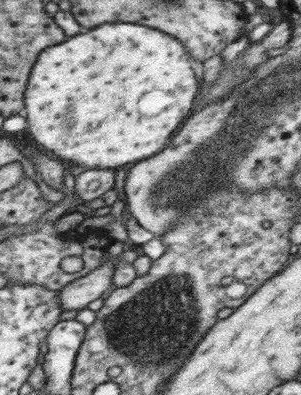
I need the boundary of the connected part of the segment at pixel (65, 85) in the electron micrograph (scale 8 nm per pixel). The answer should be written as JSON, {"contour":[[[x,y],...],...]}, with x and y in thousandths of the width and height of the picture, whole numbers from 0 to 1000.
{"contour":[[[352,58],[339,68],[306,73],[299,84],[272,84],[239,94],[219,109],[199,109],[186,119],[166,119],[140,132],[140,149],[126,149],[116,159],[106,187],[96,200],[86,228],[86,281],[93,281],[93,322],[100,322],[100,342],[159,382],[193,387],[213,403],[252,408],[252,413],[279,413],[312,423],[339,423],[339,428],[379,428],[379,423],[405,423],[425,413],[458,413],[478,408],[492,397],[512,397],[518,387],[545,382],[578,342],[578,332],[598,322],[598,311],[638,286],[645,276],[645,251],[658,241],[658,195],[651,180],[638,170],[638,149],[631,134],[618,129],[618,119],[571,89],[551,89],[525,73],[485,68],[485,63],[452,63],[452,58]]]}

